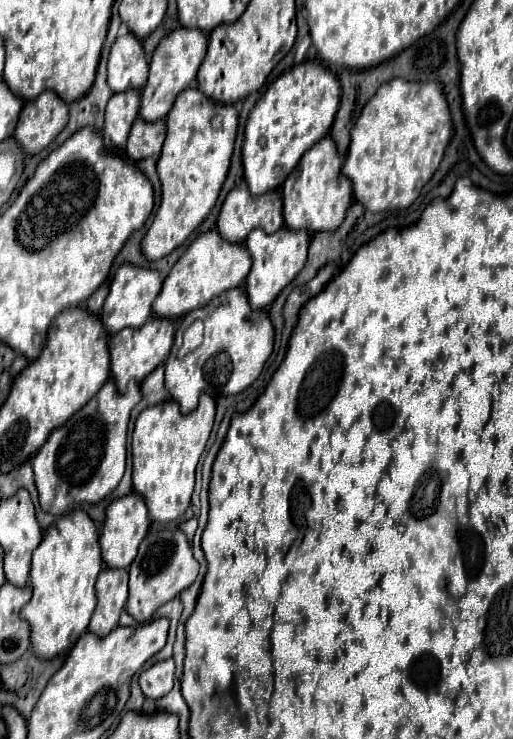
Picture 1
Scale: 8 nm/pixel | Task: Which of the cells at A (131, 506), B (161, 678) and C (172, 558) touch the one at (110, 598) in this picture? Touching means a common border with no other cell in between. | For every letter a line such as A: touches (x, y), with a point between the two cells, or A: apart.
A: touches (115, 568)
B: apart
C: touches (127, 588)

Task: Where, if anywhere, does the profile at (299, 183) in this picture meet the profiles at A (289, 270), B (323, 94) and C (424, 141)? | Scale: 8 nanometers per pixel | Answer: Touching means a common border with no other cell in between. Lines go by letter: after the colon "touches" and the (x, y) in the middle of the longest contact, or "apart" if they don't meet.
A: touches (297, 229)
B: touches (301, 158)
C: touches (347, 178)

